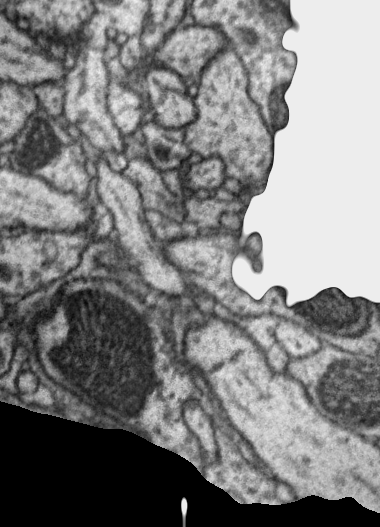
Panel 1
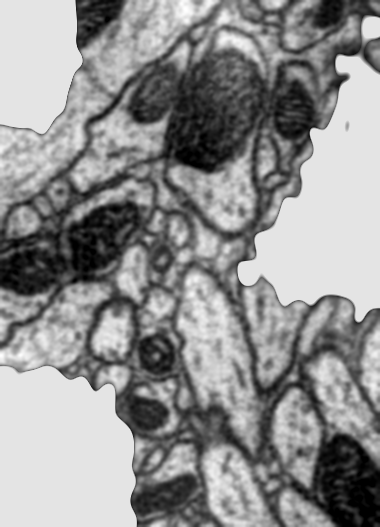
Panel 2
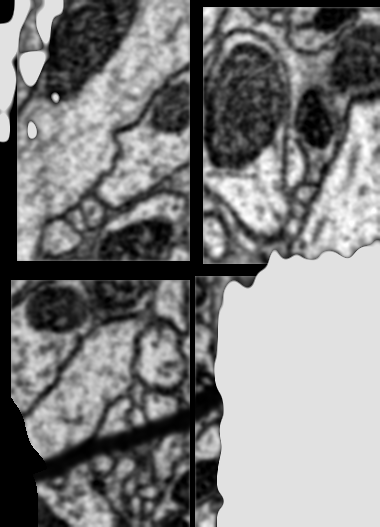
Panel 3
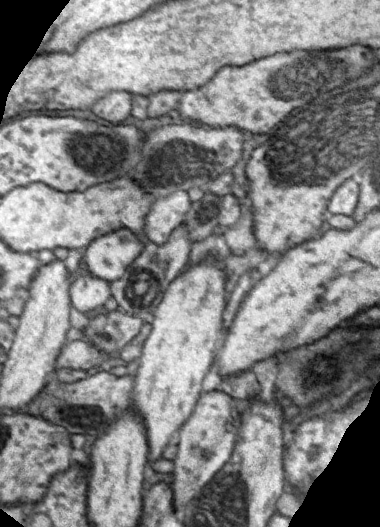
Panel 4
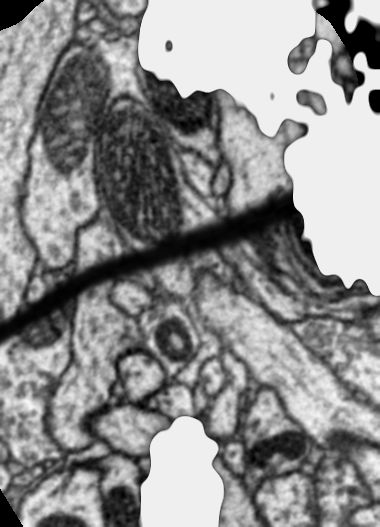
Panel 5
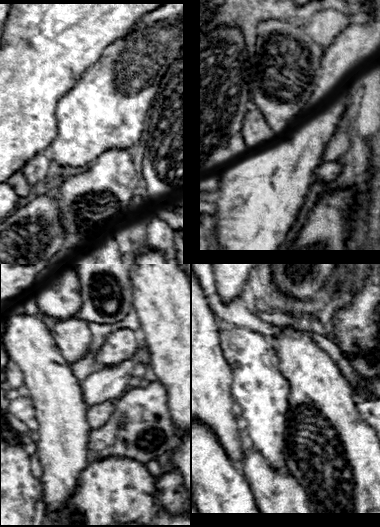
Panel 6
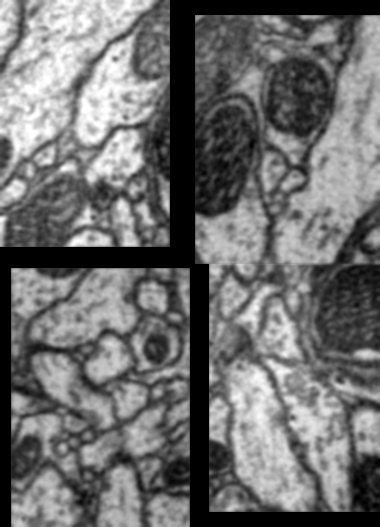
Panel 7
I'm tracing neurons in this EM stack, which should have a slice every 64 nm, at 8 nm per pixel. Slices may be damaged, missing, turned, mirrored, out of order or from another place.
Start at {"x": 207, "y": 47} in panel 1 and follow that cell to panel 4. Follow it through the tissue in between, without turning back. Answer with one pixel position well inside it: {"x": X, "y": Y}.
{"x": 29, "y": 364}

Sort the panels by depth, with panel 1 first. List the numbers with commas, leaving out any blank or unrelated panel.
1, 7, 5, 6, 4, 2, 3

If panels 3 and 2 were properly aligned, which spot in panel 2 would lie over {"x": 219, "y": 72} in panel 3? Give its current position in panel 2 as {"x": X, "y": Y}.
{"x": 200, "y": 67}

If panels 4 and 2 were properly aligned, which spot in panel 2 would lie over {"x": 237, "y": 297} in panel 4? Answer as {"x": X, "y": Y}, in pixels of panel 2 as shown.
{"x": 237, "y": 300}

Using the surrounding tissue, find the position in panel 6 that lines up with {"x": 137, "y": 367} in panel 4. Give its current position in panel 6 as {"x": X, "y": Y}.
{"x": 155, "y": 372}

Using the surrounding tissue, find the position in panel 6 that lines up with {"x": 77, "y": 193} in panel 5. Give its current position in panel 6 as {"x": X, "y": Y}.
{"x": 126, "y": 110}

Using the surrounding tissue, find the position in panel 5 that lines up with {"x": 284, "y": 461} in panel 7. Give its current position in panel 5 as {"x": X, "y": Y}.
{"x": 352, "y": 410}

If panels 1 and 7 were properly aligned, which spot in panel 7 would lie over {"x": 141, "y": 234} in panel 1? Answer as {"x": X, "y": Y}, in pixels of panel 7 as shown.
{"x": 245, "y": 320}

